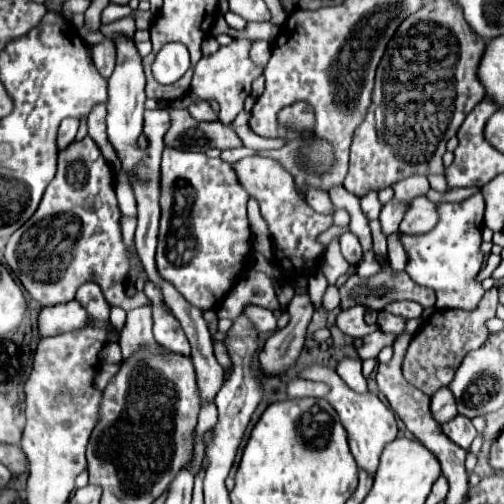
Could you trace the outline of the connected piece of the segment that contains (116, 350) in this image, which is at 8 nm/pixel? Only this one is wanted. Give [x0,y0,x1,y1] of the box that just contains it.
[99,342,122,364]

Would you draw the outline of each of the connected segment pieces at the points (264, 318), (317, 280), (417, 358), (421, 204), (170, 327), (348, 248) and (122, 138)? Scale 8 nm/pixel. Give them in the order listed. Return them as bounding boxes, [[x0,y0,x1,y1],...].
[[244,306,276,332],[308,270,328,308],[402,288,498,396],[398,196,438,234],[152,306,190,356],[340,234,362,264],[106,34,146,172]]

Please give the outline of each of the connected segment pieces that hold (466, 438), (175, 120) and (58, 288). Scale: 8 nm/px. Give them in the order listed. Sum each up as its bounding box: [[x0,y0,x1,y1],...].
[[442,414,476,448],[164,108,242,152],[4,136,148,310]]

